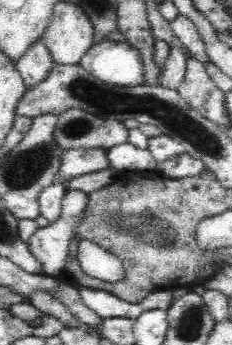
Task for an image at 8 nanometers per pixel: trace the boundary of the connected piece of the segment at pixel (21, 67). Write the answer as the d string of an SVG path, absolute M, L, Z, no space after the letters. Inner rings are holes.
M38 40L27 49L26 55L18 61L16 67L22 82L25 83L26 90L29 90L41 84L51 73L54 65L53 57L46 50L44 43Z

